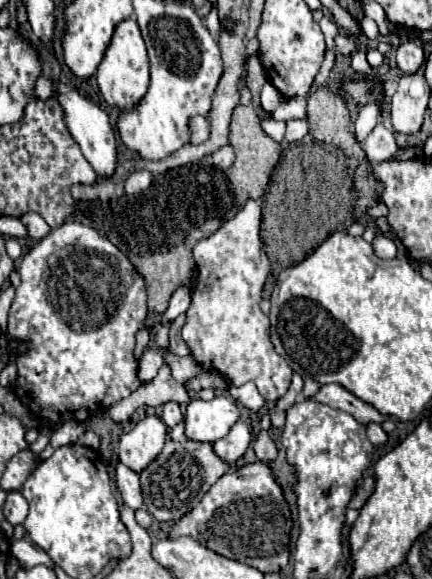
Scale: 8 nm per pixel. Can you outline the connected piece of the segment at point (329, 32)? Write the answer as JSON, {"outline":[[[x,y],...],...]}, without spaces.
{"outline":[[[322,17],[322,19],[320,19],[320,29],[322,29],[324,37],[326,37],[326,47],[332,49],[332,45],[334,45],[334,37],[338,35],[338,27],[336,27],[336,23],[334,23],[332,19],[328,19],[328,17]]]}

